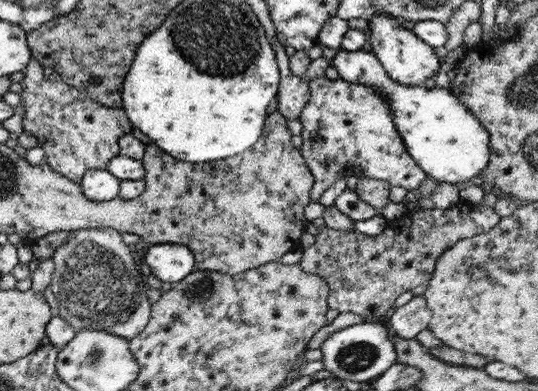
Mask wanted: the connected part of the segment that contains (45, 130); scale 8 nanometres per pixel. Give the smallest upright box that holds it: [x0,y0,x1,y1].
[18,57,132,184]

